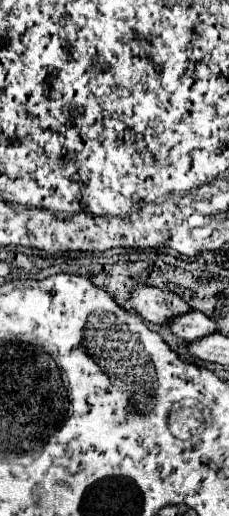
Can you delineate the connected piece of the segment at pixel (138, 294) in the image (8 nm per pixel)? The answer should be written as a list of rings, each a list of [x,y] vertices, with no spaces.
[[[154,286],[132,288],[128,302],[136,314],[144,318],[144,322],[152,324],[164,324],[168,318],[190,312],[190,306],[180,296]]]

